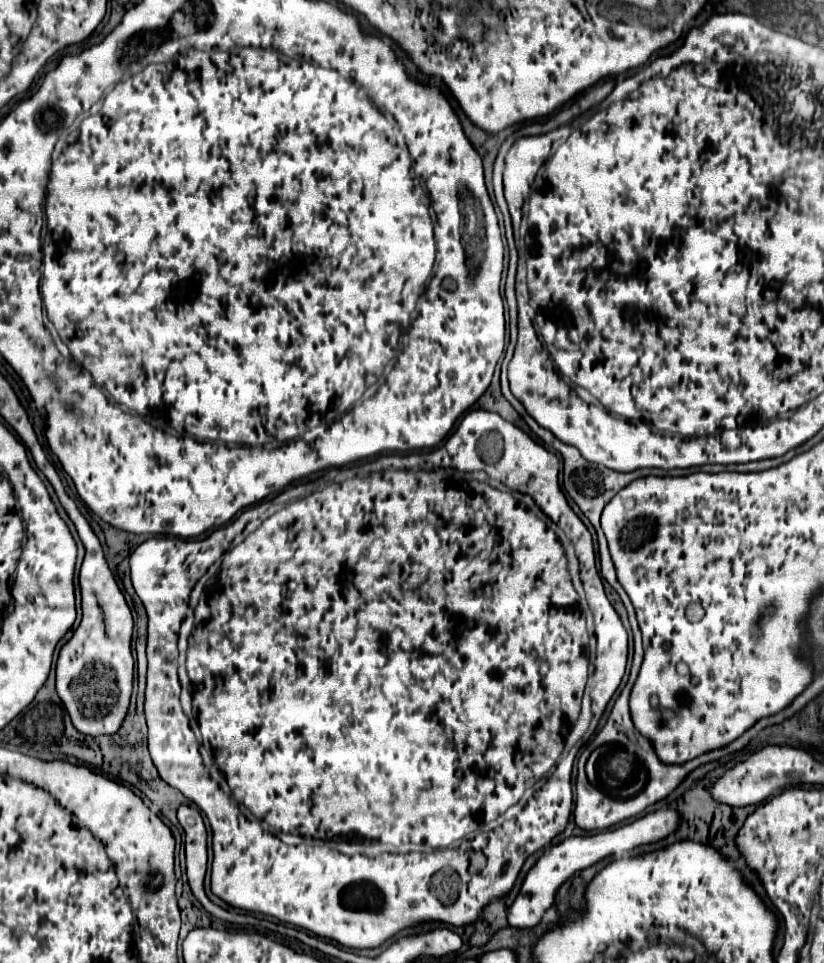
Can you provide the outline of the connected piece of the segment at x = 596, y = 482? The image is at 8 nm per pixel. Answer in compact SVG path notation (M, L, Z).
M530 420L530 424L532 424L534 432L544 440L544 444L548 444L548 446L554 448L556 452L560 452L560 456L562 456L562 460L564 460L564 490L566 490L568 496L578 504L578 508L582 510L582 514L590 520L590 524L594 526L594 530L596 530L598 536L602 536L602 530L600 530L600 514L602 514L604 506L612 500L612 496L616 496L616 494L618 494L626 484L630 484L632 480L660 472L660 470L652 470L652 468L640 468L640 470L634 470L634 472L626 472L626 474L624 474L624 472L614 472L614 470L610 470L610 468L606 468L606 466L602 466L602 464L592 464L592 462L588 462L586 458L582 458L582 454L580 454L574 446L568 446L568 444L556 440L548 430L540 428L540 426L534 424L532 420Z

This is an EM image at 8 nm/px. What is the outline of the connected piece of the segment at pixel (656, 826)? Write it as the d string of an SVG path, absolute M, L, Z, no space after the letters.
M670 807L664 810L656 810L652 814L646 814L626 826L620 826L616 830L606 830L606 832L598 832L592 836L570 836L558 844L552 844L544 850L544 854L538 858L538 862L528 870L522 888L516 896L516 900L512 902L512 906L508 908L508 924L516 926L516 928L532 928L540 922L542 914L550 908L550 904L554 902L554 894L556 890L562 886L562 882L566 882L576 870L588 868L594 862L610 856L610 854L628 854L638 846L644 844L652 844L658 842L662 838L666 838L668 834L672 834L676 830L680 816L678 812L670 810Z

